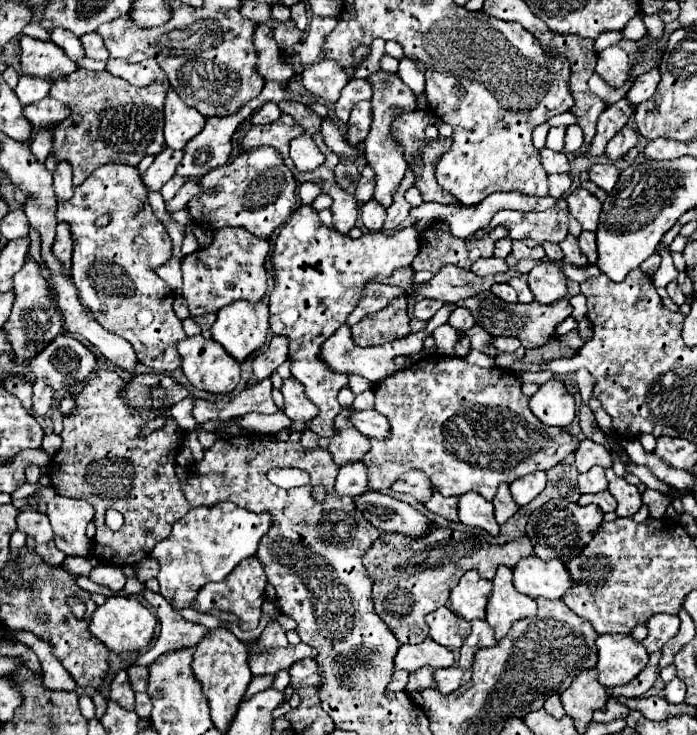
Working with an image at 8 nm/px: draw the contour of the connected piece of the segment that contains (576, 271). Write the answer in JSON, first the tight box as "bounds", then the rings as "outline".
{"bounds":[554,262,600,282],"outline":[[[554,262],[554,264],[560,264],[560,268],[564,270],[564,274],[570,278],[570,280],[574,280],[574,282],[584,282],[584,280],[588,280],[588,278],[592,278],[592,276],[598,276],[600,274],[600,268],[596,268],[596,266],[586,266],[586,268],[576,268],[576,266],[570,266],[570,264],[564,264],[564,262]]]}

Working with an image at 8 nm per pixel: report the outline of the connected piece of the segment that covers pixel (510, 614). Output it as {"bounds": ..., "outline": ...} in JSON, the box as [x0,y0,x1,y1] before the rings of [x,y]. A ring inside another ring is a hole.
{"bounds":[486,566,538,640],"outline":[[[500,566],[492,582],[494,582],[494,590],[488,598],[486,622],[492,626],[496,640],[502,640],[516,620],[536,616],[538,608],[536,608],[534,598],[516,592],[512,584],[510,568]]]}

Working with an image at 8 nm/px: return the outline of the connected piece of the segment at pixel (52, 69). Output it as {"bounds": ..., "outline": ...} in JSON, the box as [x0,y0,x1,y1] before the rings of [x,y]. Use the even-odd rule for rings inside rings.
{"bounds":[20,36,76,80],"outline":[[[22,36],[20,48],[22,48],[20,54],[22,74],[58,80],[76,70],[76,64],[68,56],[64,56],[64,50],[60,46],[54,46],[50,40],[42,42],[36,38]]]}

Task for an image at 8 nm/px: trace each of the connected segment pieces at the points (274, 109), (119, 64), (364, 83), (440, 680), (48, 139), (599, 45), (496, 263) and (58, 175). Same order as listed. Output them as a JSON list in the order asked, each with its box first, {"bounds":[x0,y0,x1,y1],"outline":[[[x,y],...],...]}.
[{"bounds":[252,102,282,124],"outline":[[[268,102],[268,104],[264,104],[264,106],[254,114],[252,124],[270,124],[270,122],[278,120],[280,114],[282,114],[280,108],[278,108],[274,102]]]},{"bounds":[106,58,168,86],"outline":[[[110,58],[106,62],[106,70],[112,76],[118,76],[118,78],[130,82],[132,86],[148,86],[154,80],[168,84],[168,78],[164,76],[164,72],[156,64],[156,60],[144,60],[140,64],[130,64],[126,60],[112,60]]]},{"bounds":[336,78,372,122],"outline":[[[352,78],[346,86],[344,92],[340,94],[338,102],[336,102],[336,118],[340,122],[346,122],[350,118],[350,110],[358,100],[370,100],[372,98],[372,86],[368,84],[368,80],[356,80]]]},{"bounds":[434,666,470,694],"outline":[[[456,666],[434,670],[434,680],[436,680],[436,684],[438,684],[436,690],[442,692],[442,694],[452,694],[452,692],[458,690],[468,678],[470,678],[470,670],[460,670],[460,668],[456,668]]]},{"bounds":[30,122,56,162],"outline":[[[54,122],[54,124],[48,124],[46,128],[40,128],[40,132],[36,134],[34,142],[30,144],[30,150],[34,152],[34,156],[36,156],[40,162],[44,162],[46,156],[50,154],[50,148],[52,148],[52,128],[54,128],[54,126],[56,126],[56,122]]]},{"bounds":[596,32,624,52],"outline":[[[606,32],[606,34],[602,34],[602,36],[596,38],[596,50],[602,52],[604,48],[608,48],[608,46],[612,46],[612,44],[616,44],[616,42],[620,42],[622,38],[624,38],[622,32]]]},{"bounds":[472,258,508,276],"outline":[[[480,258],[474,266],[472,272],[478,276],[488,276],[488,274],[496,274],[496,272],[506,272],[508,264],[502,258]]]},{"bounds":[54,162,72,200],"outline":[[[58,162],[54,170],[54,192],[56,200],[70,200],[72,196],[72,166],[68,162]]]}]

